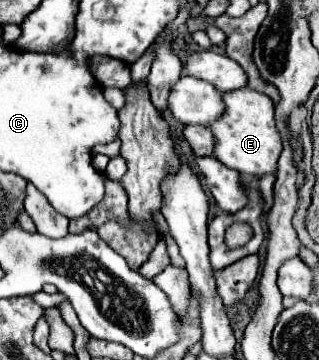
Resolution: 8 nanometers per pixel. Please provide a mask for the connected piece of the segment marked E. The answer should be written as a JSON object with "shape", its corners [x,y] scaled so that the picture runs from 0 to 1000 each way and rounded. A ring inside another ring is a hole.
{"shape":[[[755,242],[718,258],[699,258],[699,281],[705,281],[712,308],[699,308],[699,319],[674,331],[674,342],[655,347],[674,381],[668,436],[687,442],[718,469],[749,475],[755,486],[818,492],[831,481],[862,481],[887,397],[862,353],[862,314],[856,314],[850,269],[787,242]]]}

